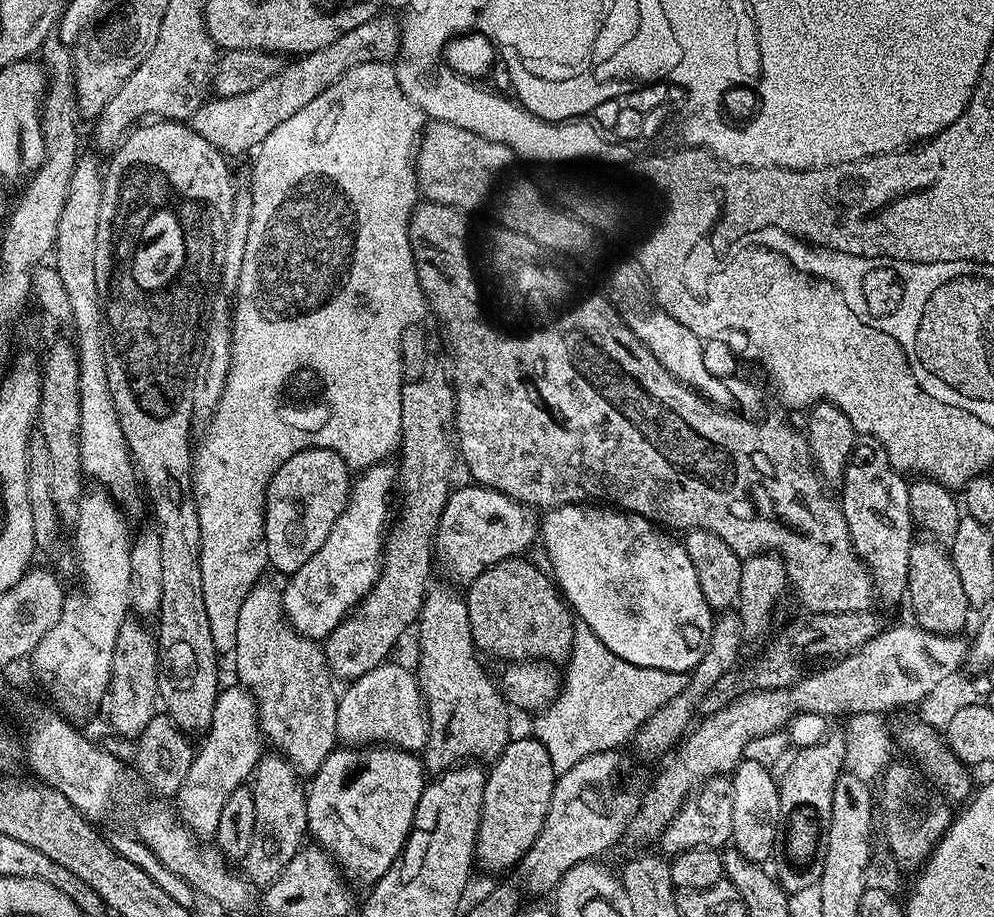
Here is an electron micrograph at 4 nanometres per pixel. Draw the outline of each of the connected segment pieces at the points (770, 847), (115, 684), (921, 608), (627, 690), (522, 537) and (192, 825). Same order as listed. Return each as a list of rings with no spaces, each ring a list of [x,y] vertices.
[[[741,760],[730,773],[734,794],[734,826],[731,843],[747,860],[763,865],[776,851],[780,823],[780,785],[773,769],[758,762]]]
[[[136,618],[122,622],[114,642],[112,677],[106,697],[111,731],[120,737],[136,738],[158,712],[158,650],[153,629]]]
[[[931,538],[920,539],[913,543],[910,550],[906,604],[912,607],[912,612],[916,615],[915,623],[922,630],[943,636],[963,633],[963,628],[968,624],[970,603],[966,598],[959,572],[955,570],[949,553],[937,541]]]
[[[581,619],[572,625],[572,651],[566,667],[556,700],[531,717],[531,739],[546,746],[546,754],[550,754],[550,762],[554,762],[558,774],[592,754],[619,749],[619,744],[627,740],[629,743],[658,709],[688,688],[690,679],[687,672],[634,666],[634,662],[618,658],[618,654],[606,650],[598,634]]]
[[[468,482],[465,488],[453,487],[436,527],[434,556],[448,576],[460,586],[467,586],[490,566],[519,557],[538,540],[538,516],[529,505],[511,500],[493,488]]]
[[[221,687],[214,702],[212,721],[202,736],[204,745],[201,748],[199,745],[193,755],[190,771],[174,797],[174,807],[180,819],[197,837],[204,836],[200,838],[215,837],[226,797],[253,775],[262,755],[262,733],[256,700],[247,688],[235,687]]]

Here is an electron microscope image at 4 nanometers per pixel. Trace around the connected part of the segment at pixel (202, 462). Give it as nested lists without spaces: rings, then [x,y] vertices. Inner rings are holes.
[[[366,62],[362,66],[354,66],[354,70],[350,70],[342,78],[338,78],[338,82],[334,82],[334,86],[330,86],[326,90],[322,90],[322,94],[318,94],[318,98],[314,98],[314,102],[310,102],[310,106],[302,106],[302,110],[298,110],[298,114],[286,118],[286,122],[282,122],[282,126],[270,130],[270,134],[266,134],[266,138],[260,144],[260,147],[255,149],[254,157],[256,161],[252,164],[252,185],[250,191],[252,194],[252,213],[250,214],[250,222],[248,223],[248,233],[246,234],[246,252],[244,261],[242,262],[242,270],[240,271],[240,286],[238,289],[238,297],[240,301],[235,301],[234,304],[234,319],[231,321],[232,330],[232,364],[229,366],[228,383],[222,390],[221,400],[217,404],[217,408],[213,412],[208,425],[203,429],[204,437],[197,439],[194,444],[194,455],[192,458],[192,491],[196,494],[196,509],[198,510],[198,526],[200,527],[200,565],[202,566],[202,598],[206,598],[206,618],[210,622],[210,638],[214,638],[214,646],[217,653],[228,654],[235,653],[236,643],[238,642],[238,610],[242,610],[242,602],[246,598],[246,594],[250,594],[250,590],[254,585],[261,583],[264,568],[269,567],[268,551],[266,550],[266,538],[264,537],[264,513],[266,511],[264,503],[266,502],[266,494],[270,482],[274,478],[274,474],[278,474],[278,470],[287,462],[291,456],[298,454],[307,448],[325,448],[326,450],[334,450],[345,462],[348,463],[349,469],[365,470],[374,467],[375,464],[387,461],[388,456],[397,451],[400,446],[400,431],[402,430],[402,390],[406,383],[406,375],[404,376],[405,365],[402,363],[402,345],[405,343],[406,337],[409,335],[408,327],[411,324],[416,324],[423,318],[424,312],[426,316],[426,301],[424,299],[424,291],[420,289],[418,282],[418,274],[414,266],[414,256],[410,250],[410,242],[408,241],[408,223],[412,217],[412,212],[415,210],[418,203],[418,189],[416,187],[416,173],[414,171],[414,157],[417,147],[420,143],[420,133],[424,130],[426,117],[423,112],[420,112],[414,106],[414,102],[410,102],[410,98],[406,98],[406,94],[402,94],[402,86],[398,86],[398,78],[396,77],[396,69],[391,63],[383,64],[382,62]]]

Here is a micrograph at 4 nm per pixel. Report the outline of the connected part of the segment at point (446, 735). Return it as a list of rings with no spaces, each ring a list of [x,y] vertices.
[[[429,587],[418,621],[420,665],[415,665],[414,671],[428,709],[428,741],[422,749],[422,763],[432,774],[446,772],[457,762],[495,761],[510,739],[509,705],[480,665],[481,657],[472,641],[468,601],[452,588]]]

